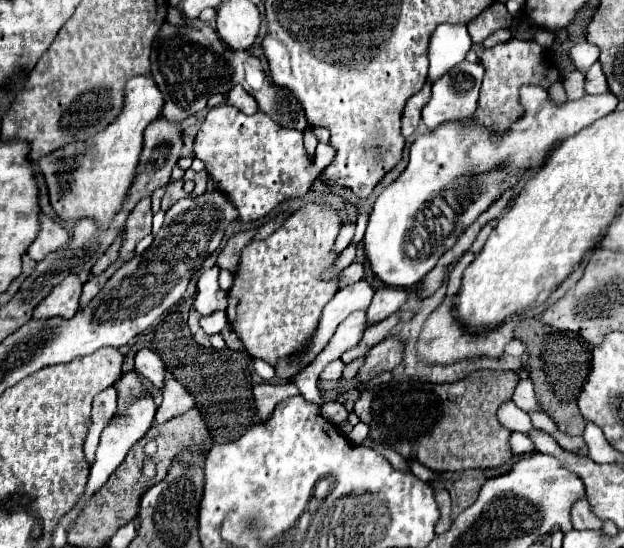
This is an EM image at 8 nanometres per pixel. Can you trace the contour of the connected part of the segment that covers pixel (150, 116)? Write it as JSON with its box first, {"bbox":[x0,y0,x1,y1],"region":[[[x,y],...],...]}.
{"bbox":[36,76,164,230],"region":[[[134,76],[126,82],[124,106],[114,122],[110,122],[92,138],[76,144],[66,144],[36,162],[46,178],[50,204],[60,220],[76,224],[88,218],[102,230],[112,226],[136,178],[136,168],[144,148],[144,130],[152,120],[156,120],[156,116],[162,114],[162,108],[164,96],[152,76]]]}

